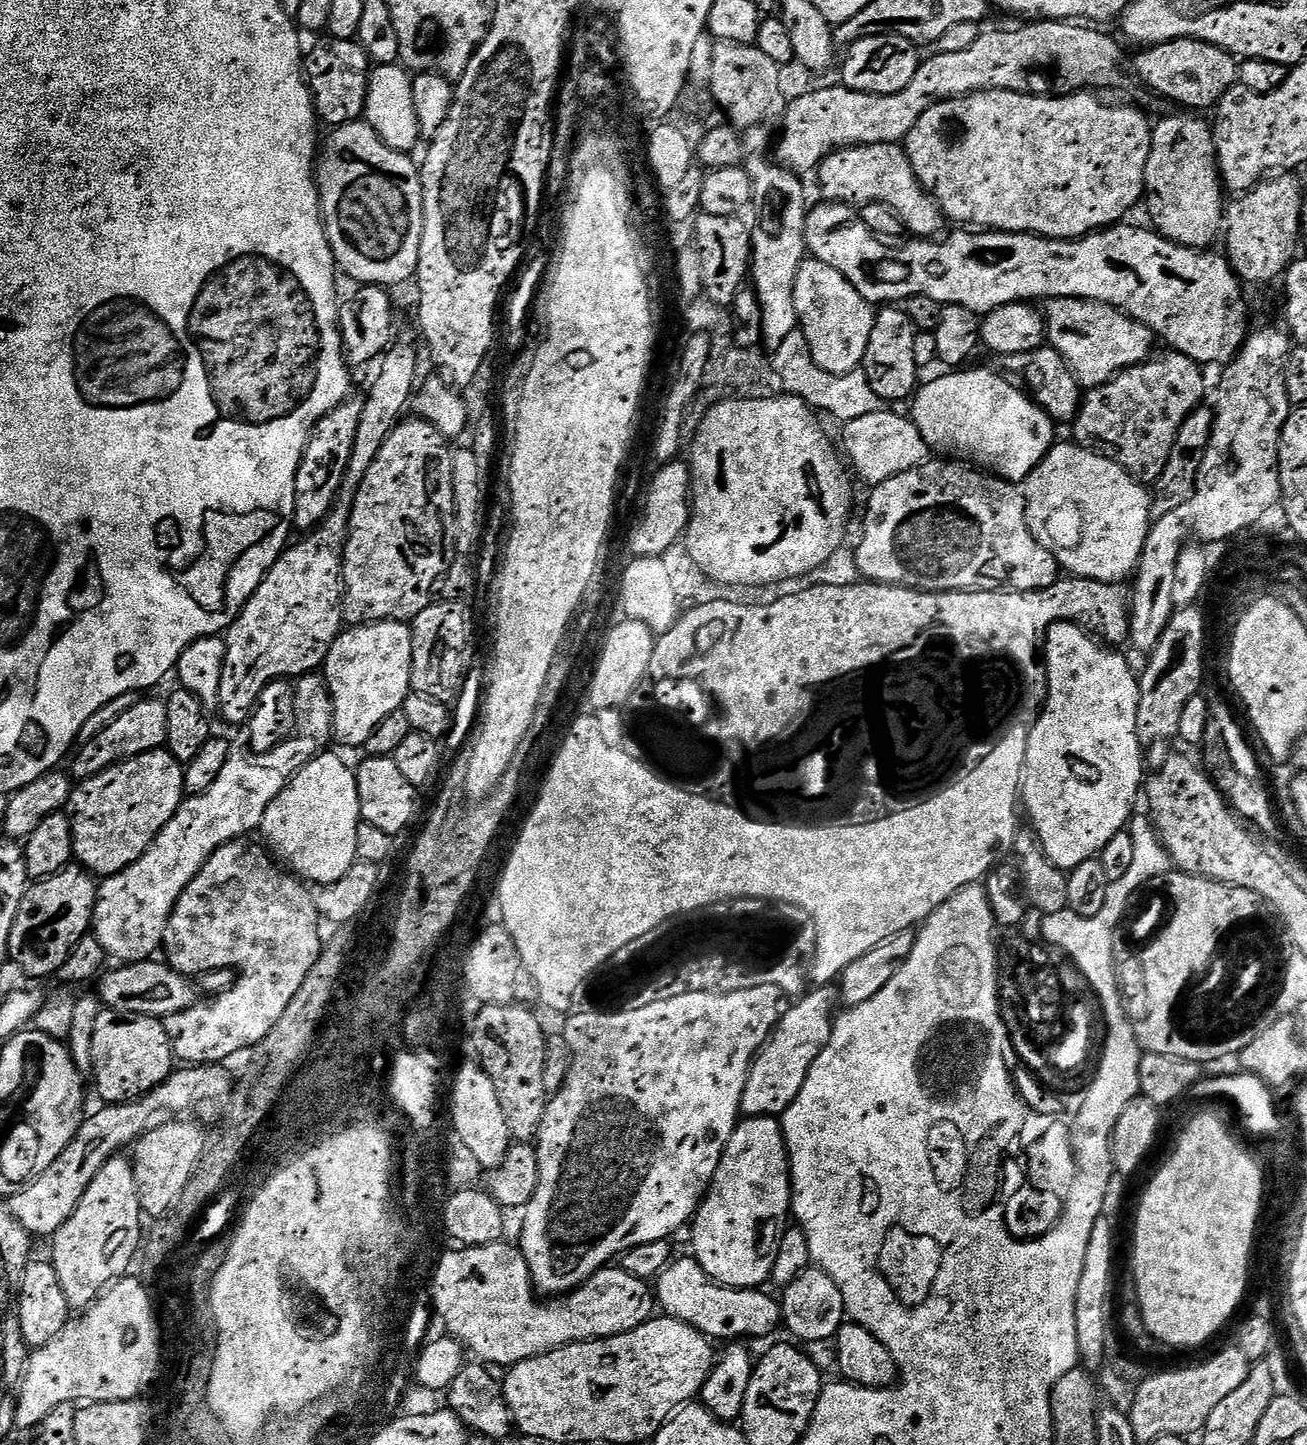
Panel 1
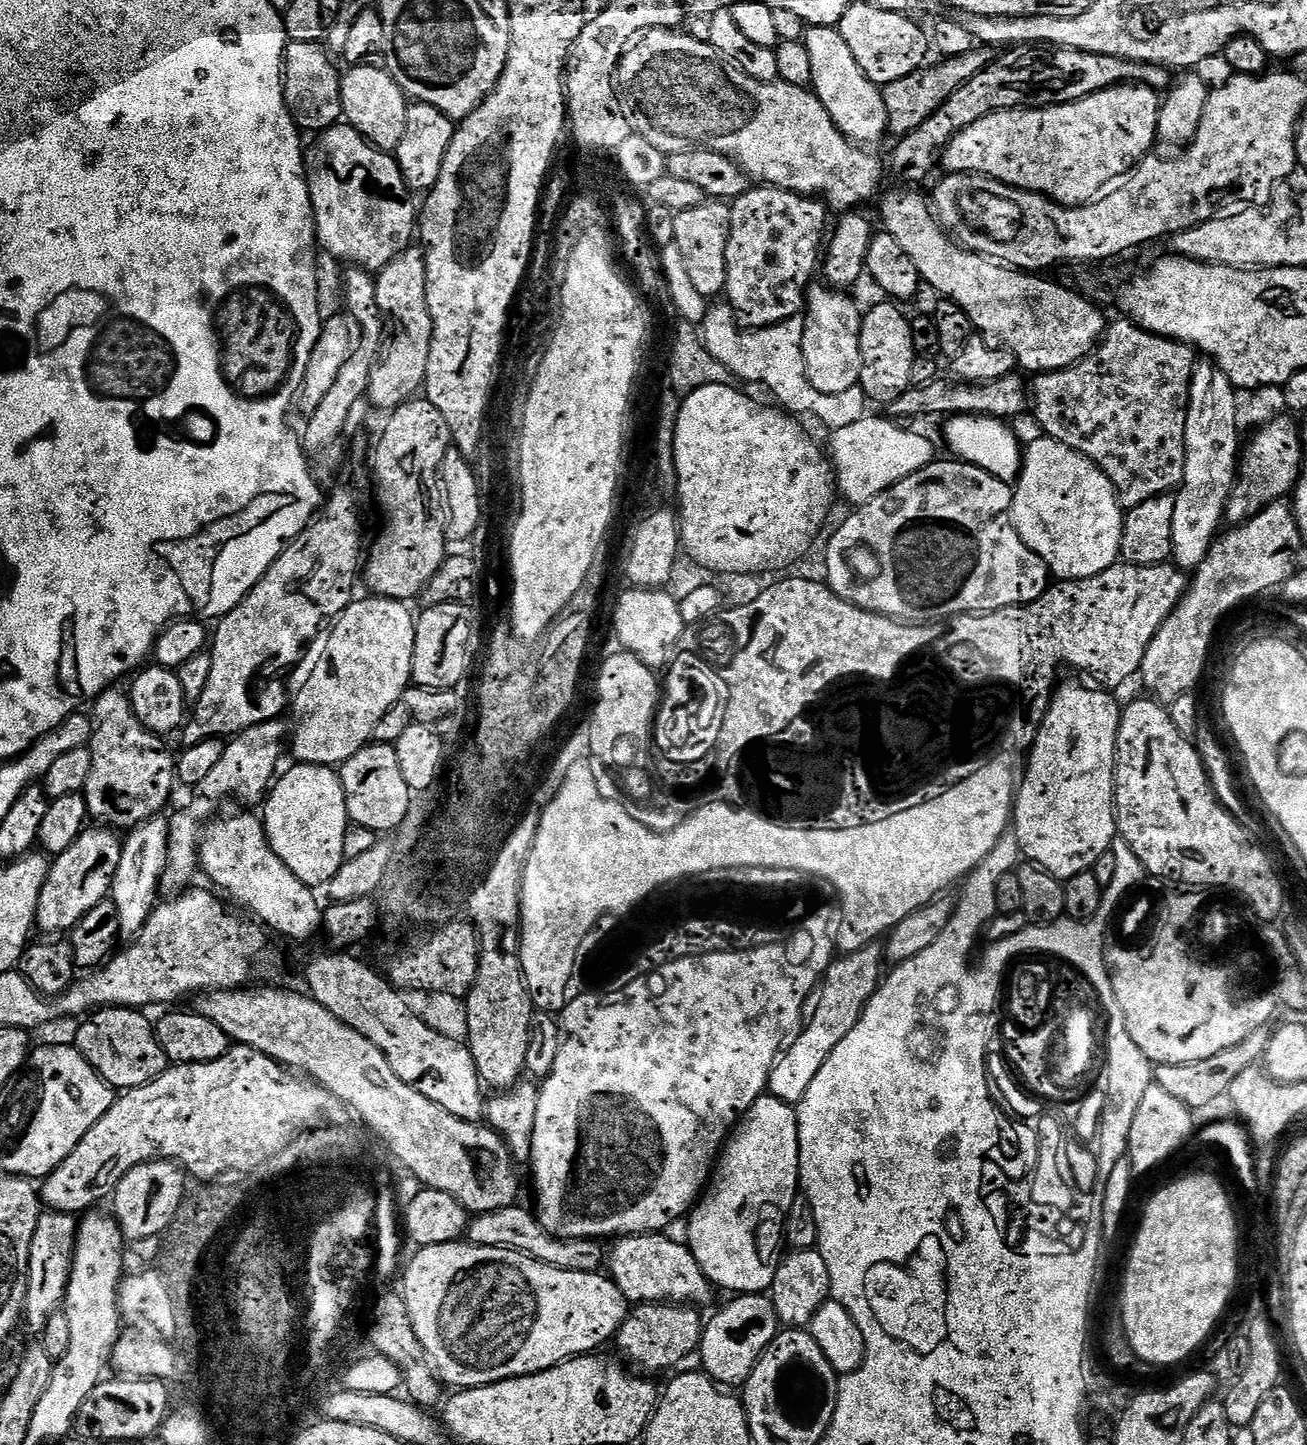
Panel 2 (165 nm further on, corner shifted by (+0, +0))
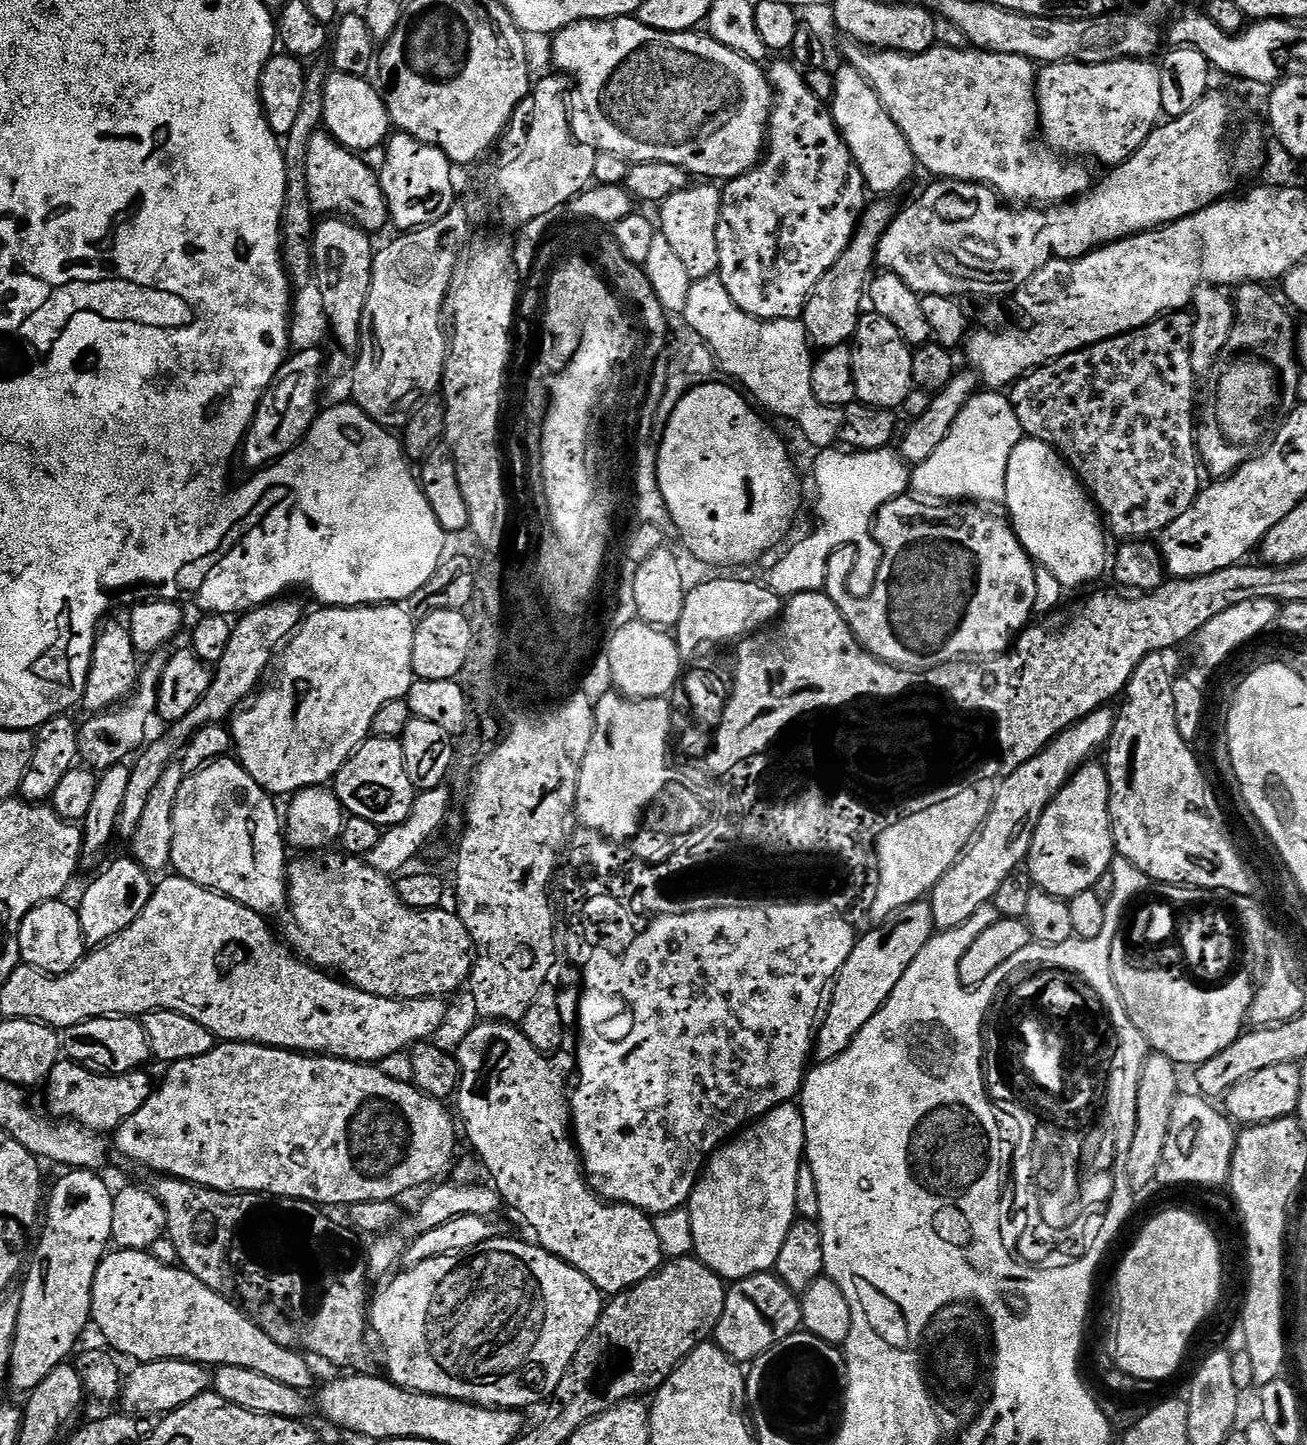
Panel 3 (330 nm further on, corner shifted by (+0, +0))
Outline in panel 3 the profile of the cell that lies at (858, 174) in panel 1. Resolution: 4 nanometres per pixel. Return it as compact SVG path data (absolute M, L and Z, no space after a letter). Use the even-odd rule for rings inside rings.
M620 16L616 20L583 20L580 24L566 26L551 37L552 60L556 63L555 71L560 74L573 76L580 83L580 92L584 100L592 109L588 112L588 120L592 123L591 143L601 153L613 152L620 160L628 160L632 164L646 162L670 162L670 166L684 168L696 178L707 178L712 182L727 182L746 174L749 170L761 163L766 151L768 139L768 120L772 117L774 107L774 89L768 83L765 69L755 60L742 58L742 54L734 54L734 50L726 50L711 36L691 32L659 32L650 30L650 26L642 26L642 22L635 16Z

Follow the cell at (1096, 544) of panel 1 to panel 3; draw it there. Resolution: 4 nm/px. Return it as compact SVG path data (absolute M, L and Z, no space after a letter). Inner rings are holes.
M1024 438L1018 446L1014 446L1010 454L1010 466L1006 470L1006 494L1003 503L1008 504L1006 516L1020 544L1043 571L1058 578L1061 589L1068 590L1080 588L1083 584L1092 584L1106 572L1110 564L1109 537L1106 535L1106 525L1100 510L1096 507L1095 500L1088 495L1087 488L1080 483L1080 477L1072 471L1072 467L1064 458L1056 453L1056 449L1046 442Z

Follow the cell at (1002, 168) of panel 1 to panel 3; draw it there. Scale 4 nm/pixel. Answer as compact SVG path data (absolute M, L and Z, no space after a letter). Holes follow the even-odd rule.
M1137 58L1104 64L1043 65L1036 73L1043 143L1068 158L1093 156L1107 166L1126 163L1162 120L1161 69L1152 63L1151 59Z

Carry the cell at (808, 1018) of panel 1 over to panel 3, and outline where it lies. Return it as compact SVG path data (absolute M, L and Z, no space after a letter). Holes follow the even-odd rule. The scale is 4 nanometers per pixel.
M927 899L916 900L890 913L888 920L857 939L846 966L836 975L830 988L830 999L814 1033L814 1056L817 1061L833 1060L843 1054L858 1038L858 1030L882 1010L886 998L894 994L894 986L902 982L902 974L922 954L937 931L932 905Z

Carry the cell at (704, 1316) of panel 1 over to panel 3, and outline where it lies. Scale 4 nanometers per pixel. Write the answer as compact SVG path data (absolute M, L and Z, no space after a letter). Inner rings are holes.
M485 1019L483 1022L476 1023L480 1024L474 1025L465 1034L460 1049L455 1049L454 1052L462 1073L460 1087L455 1093L454 1101L456 1100L457 1106L460 1107L458 1116L462 1121L463 1135L464 1132L468 1135L468 1140L472 1143L473 1150L477 1152L475 1155L478 1157L483 1171L492 1175L493 1181L491 1180L491 1183L496 1191L500 1193L501 1201L507 1207L509 1204L510 1207L516 1208L517 1214L536 1231L535 1243L546 1249L550 1254L554 1254L559 1260L565 1260L570 1266L574 1266L574 1270L586 1274L586 1278L590 1278L590 1282L594 1282L594 1286L601 1294L624 1292L628 1288L633 1288L638 1282L642 1282L647 1276L654 1275L658 1269L664 1267L666 1255L662 1242L659 1241L658 1234L655 1232L653 1217L640 1208L635 1208L629 1204L614 1204L600 1199L600 1195L589 1186L588 1178L584 1174L582 1157L574 1143L572 1110L570 1107L570 1083L568 1084L568 1079L571 1076L573 1079L574 1073L577 1071L575 1055L568 1050L561 1050L551 1054L538 1051L534 1046L534 1042L530 1042L530 1038L526 1038L526 1034L512 1022Z

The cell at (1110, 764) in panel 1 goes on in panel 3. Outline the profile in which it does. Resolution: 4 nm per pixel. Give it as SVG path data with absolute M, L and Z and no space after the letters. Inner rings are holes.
M1089 762L1077 768L1068 783L1064 785L1064 789L1049 802L1034 830L1034 838L1028 851L1026 871L1031 876L1033 885L1046 890L1046 894L1054 894L1067 901L1083 892L1093 891L1098 878L1109 872L1114 857L1112 823L1108 809L1110 806L1108 770L1103 763L1096 763Z

